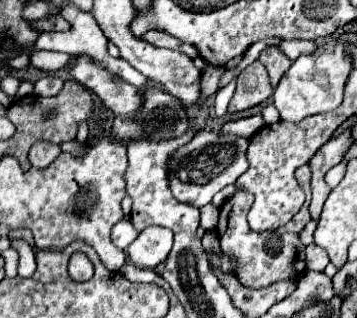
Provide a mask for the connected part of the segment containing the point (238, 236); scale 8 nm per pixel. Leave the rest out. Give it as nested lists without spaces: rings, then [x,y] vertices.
[[[303,165],[297,169],[297,181],[299,185],[303,185],[303,191],[307,193],[307,199],[303,203],[303,207],[299,209],[299,213],[285,225],[279,227],[277,231],[265,231],[265,233],[255,233],[251,231],[251,227],[247,225],[247,211],[251,209],[253,203],[253,195],[249,195],[249,191],[241,191],[237,189],[233,193],[231,199],[227,199],[221,205],[221,213],[219,213],[219,223],[217,223],[217,231],[219,231],[219,241],[221,241],[221,249],[233,257],[233,261],[237,263],[237,273],[239,273],[239,281],[247,287],[259,289],[259,287],[267,287],[279,279],[295,279],[297,271],[293,267],[293,263],[305,255],[305,247],[299,241],[299,231],[305,227],[305,223],[311,219],[309,217],[309,201],[311,201],[311,189],[309,189],[309,181],[311,181],[311,169],[309,165]]]

